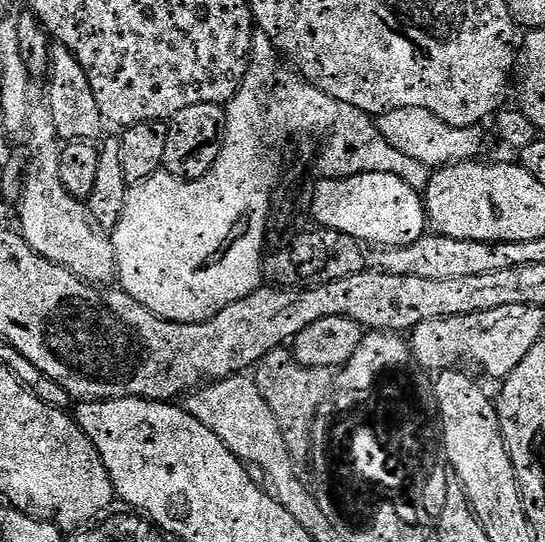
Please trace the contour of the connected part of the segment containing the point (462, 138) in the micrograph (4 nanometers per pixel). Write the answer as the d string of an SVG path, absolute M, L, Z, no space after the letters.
M423 108L388 110L384 115L377 117L376 123L380 134L384 134L386 141L395 150L416 158L416 162L424 162L424 166L432 170L445 168L447 164L463 164L466 160L477 160L483 155L482 147L486 144L481 127L448 126L448 122L436 118L436 114Z

